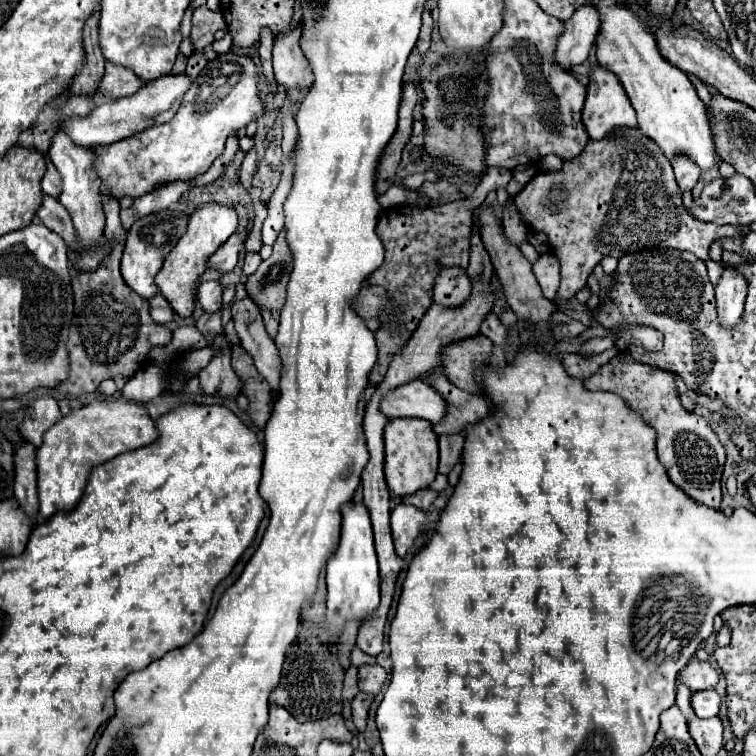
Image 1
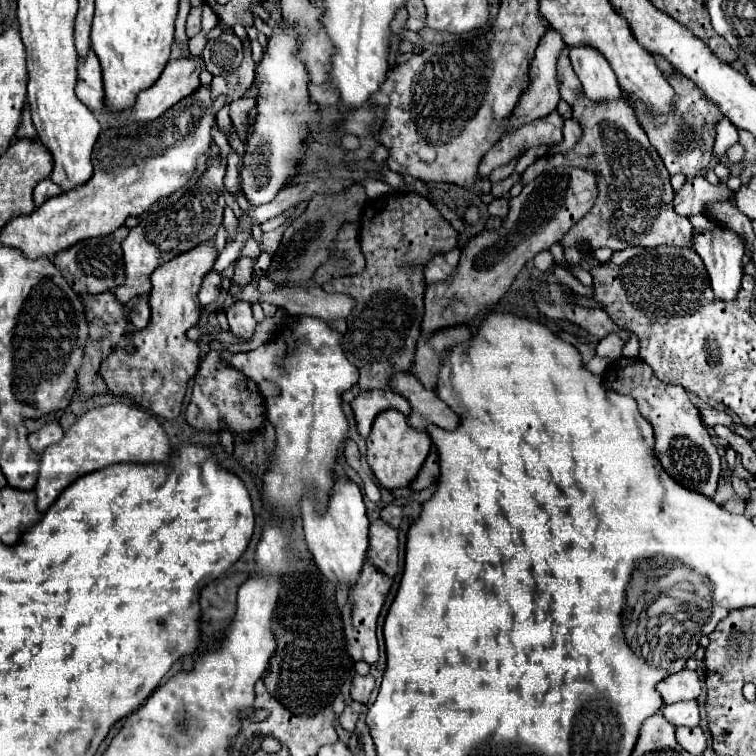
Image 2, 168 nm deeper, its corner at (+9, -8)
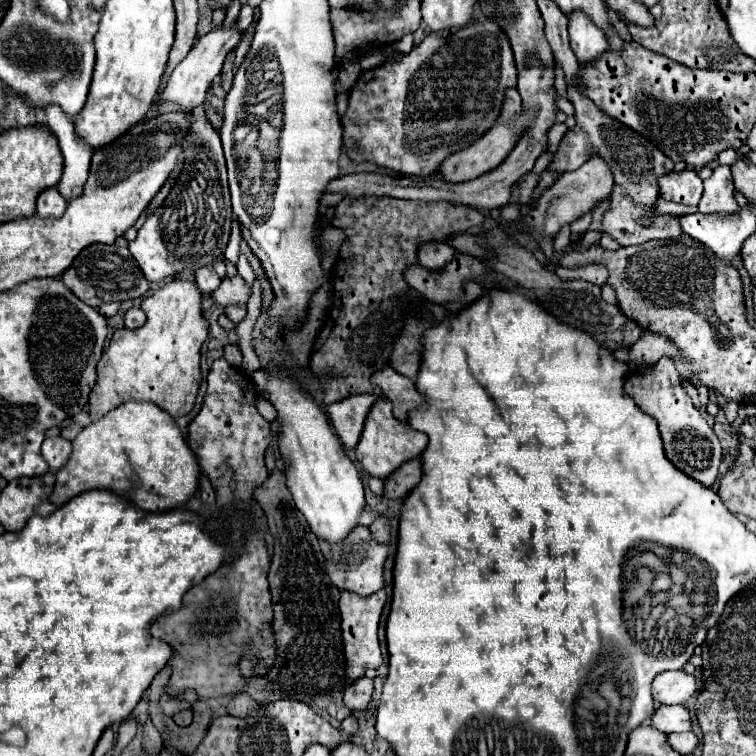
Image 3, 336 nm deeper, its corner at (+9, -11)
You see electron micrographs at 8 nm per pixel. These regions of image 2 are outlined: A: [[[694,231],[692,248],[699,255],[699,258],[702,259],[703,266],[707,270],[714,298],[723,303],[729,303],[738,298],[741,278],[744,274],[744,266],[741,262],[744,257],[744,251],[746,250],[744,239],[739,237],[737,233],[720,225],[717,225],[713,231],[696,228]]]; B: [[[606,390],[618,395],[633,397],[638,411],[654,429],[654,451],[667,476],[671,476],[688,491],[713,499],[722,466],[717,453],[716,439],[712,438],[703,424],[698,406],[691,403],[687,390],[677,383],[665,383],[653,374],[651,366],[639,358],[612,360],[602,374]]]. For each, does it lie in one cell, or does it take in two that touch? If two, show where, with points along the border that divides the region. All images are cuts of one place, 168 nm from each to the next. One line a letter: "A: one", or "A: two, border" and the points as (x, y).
A: one
B: one

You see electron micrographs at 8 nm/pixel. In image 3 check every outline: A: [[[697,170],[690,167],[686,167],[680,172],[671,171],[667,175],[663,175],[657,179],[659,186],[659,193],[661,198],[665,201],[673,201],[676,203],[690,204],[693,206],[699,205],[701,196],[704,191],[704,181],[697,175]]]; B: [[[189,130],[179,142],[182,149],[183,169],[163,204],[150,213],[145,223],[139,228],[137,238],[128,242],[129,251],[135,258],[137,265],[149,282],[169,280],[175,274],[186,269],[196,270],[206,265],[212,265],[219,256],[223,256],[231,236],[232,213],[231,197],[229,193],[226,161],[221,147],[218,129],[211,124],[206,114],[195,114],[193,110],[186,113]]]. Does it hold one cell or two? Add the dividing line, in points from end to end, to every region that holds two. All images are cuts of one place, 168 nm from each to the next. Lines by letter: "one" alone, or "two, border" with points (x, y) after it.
A: one
B: one

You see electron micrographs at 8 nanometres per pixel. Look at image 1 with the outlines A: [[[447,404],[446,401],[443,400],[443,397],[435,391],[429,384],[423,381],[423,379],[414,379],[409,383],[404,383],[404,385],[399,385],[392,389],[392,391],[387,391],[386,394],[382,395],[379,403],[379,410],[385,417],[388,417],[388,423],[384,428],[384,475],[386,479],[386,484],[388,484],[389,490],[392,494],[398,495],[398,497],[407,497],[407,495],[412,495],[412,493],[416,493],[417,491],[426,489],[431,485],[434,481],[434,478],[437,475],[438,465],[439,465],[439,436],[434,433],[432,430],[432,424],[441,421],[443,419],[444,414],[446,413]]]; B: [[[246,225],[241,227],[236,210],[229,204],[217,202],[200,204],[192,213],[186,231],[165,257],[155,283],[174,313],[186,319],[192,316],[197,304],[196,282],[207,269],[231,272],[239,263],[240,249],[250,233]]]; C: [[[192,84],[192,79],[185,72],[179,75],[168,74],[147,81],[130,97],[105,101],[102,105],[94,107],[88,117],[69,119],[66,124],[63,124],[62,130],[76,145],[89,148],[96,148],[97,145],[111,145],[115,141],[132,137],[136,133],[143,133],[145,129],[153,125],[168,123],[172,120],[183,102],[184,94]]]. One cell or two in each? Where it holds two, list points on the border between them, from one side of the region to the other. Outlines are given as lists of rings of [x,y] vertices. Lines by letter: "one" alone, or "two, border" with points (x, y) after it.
A: two, border (389, 419), (399, 416), (418, 417), (424, 418), (431, 424)
B: two, border (240, 226), (208, 259), (207, 268)
C: one

